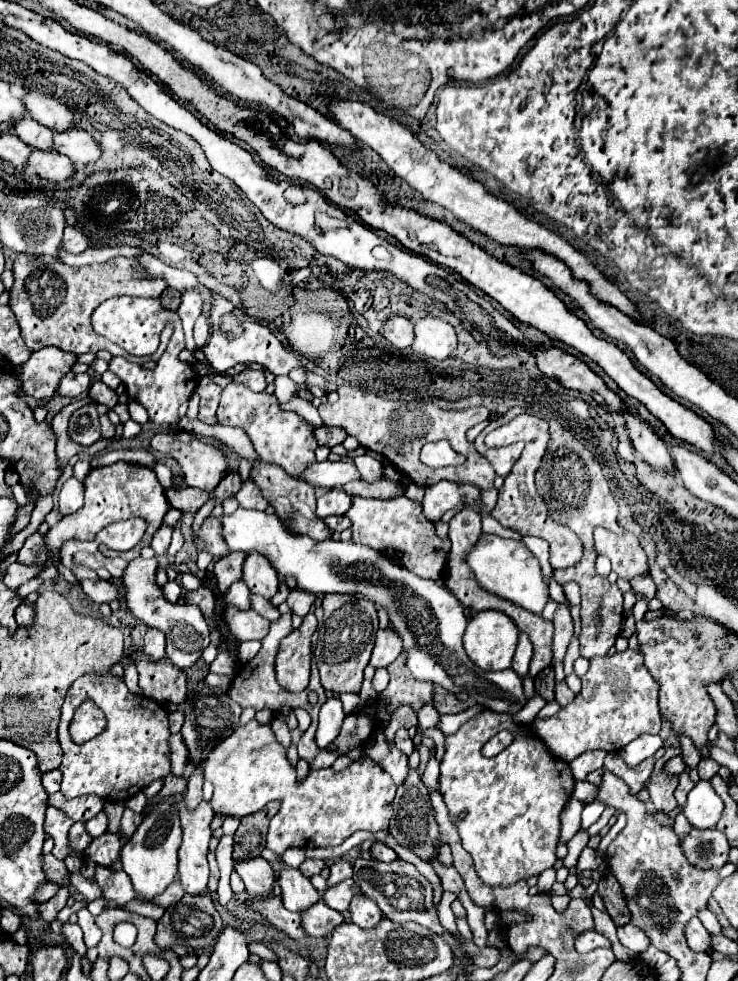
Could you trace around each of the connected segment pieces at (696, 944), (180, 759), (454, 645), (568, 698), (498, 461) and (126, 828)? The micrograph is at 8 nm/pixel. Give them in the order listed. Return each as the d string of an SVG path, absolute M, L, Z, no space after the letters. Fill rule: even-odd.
M693 917L685 925L685 939L693 951L707 951L709 949L709 931L703 927L703 923L697 917Z
M171 735L169 737L169 761L171 761L171 773L181 777L187 765L187 747L181 743L181 735Z
M239 507L235 513L223 515L221 525L223 525L221 535L223 535L229 551L243 551L243 553L257 551L257 553L265 555L279 575L283 575L283 577L293 575L297 579L299 589L305 589L311 593L353 593L353 595L369 597L375 605L387 607L389 619L393 621L395 631L403 639L403 649L409 655L407 667L411 669L415 679L437 683L453 693L467 691L471 705L485 705L487 709L491 709L495 713L515 715L527 703L527 697L523 693L523 679L519 683L519 675L513 669L483 671L483 669L475 667L471 663L471 659L467 659L467 653L463 649L463 633L467 627L467 617L463 613L463 605L443 585L433 583L429 579L421 579L421 577L413 575L409 569L401 567L399 563L393 563L391 559L385 559L381 553L377 553L365 545L359 545L359 543L335 541L335 539L319 543L319 541L309 539L307 535L303 535L303 537L293 535L293 533L285 531L283 523L277 519L277 515L267 515L265 511L247 511L247 509Z
M563 681L563 683L557 683L555 685L555 699L557 699L557 703L559 705L567 705L567 703L571 703L573 699L575 699L575 693L567 687L567 683Z
M499 418L490 422L490 424L475 439L474 445L478 452L489 460L494 467L496 474L505 478L520 457L524 448L524 443L519 442L503 448L503 454L501 454L502 451L500 448L487 447L484 444L484 439L489 432L497 427L499 427Z
M125 807L123 817L121 817L121 829L123 829L123 835L131 837L131 835L135 833L135 829L137 829L137 827L139 827L139 823L137 823L137 813Z

